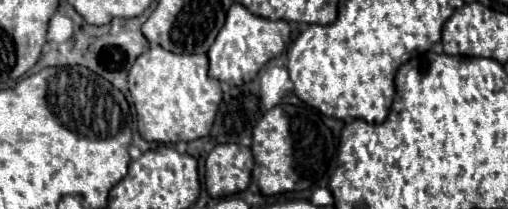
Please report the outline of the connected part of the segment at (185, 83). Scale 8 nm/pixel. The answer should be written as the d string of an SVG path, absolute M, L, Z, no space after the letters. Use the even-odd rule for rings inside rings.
M151 46L141 54L129 72L129 92L137 110L137 128L147 142L191 142L211 132L219 102L221 86L207 74L205 54L173 54L161 46Z

